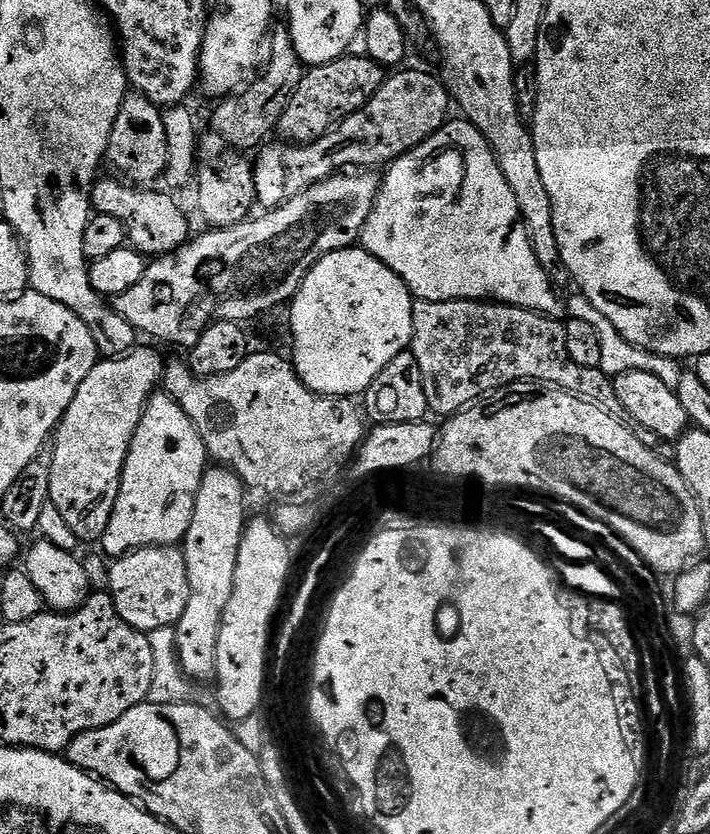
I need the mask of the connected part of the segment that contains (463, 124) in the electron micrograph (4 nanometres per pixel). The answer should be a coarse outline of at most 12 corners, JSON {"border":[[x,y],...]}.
{"border":[[469,120],[387,165],[358,244],[416,300],[565,315]]}

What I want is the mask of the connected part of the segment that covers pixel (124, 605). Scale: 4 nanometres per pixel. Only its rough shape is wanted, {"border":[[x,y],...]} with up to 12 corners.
{"border":[[180,546],[113,559],[108,595],[134,630],[173,627],[190,602]]}

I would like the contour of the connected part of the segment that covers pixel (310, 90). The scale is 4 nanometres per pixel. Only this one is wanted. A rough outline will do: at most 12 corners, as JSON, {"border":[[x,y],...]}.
{"border":[[345,54],[309,67],[282,114],[294,144],[366,106],[385,65]]}

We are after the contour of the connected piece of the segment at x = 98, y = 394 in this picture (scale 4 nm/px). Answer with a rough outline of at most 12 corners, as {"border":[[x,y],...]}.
{"border":[[165,357],[86,374],[51,445],[50,503],[77,541],[110,526]]}

